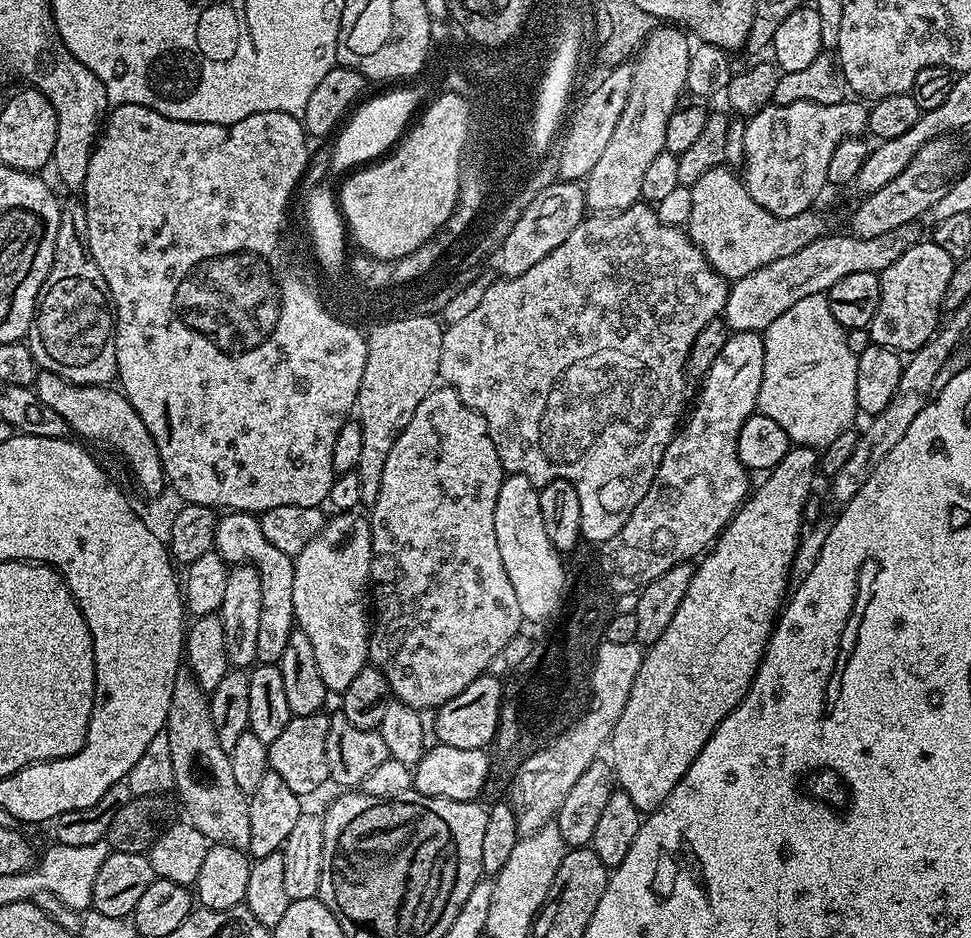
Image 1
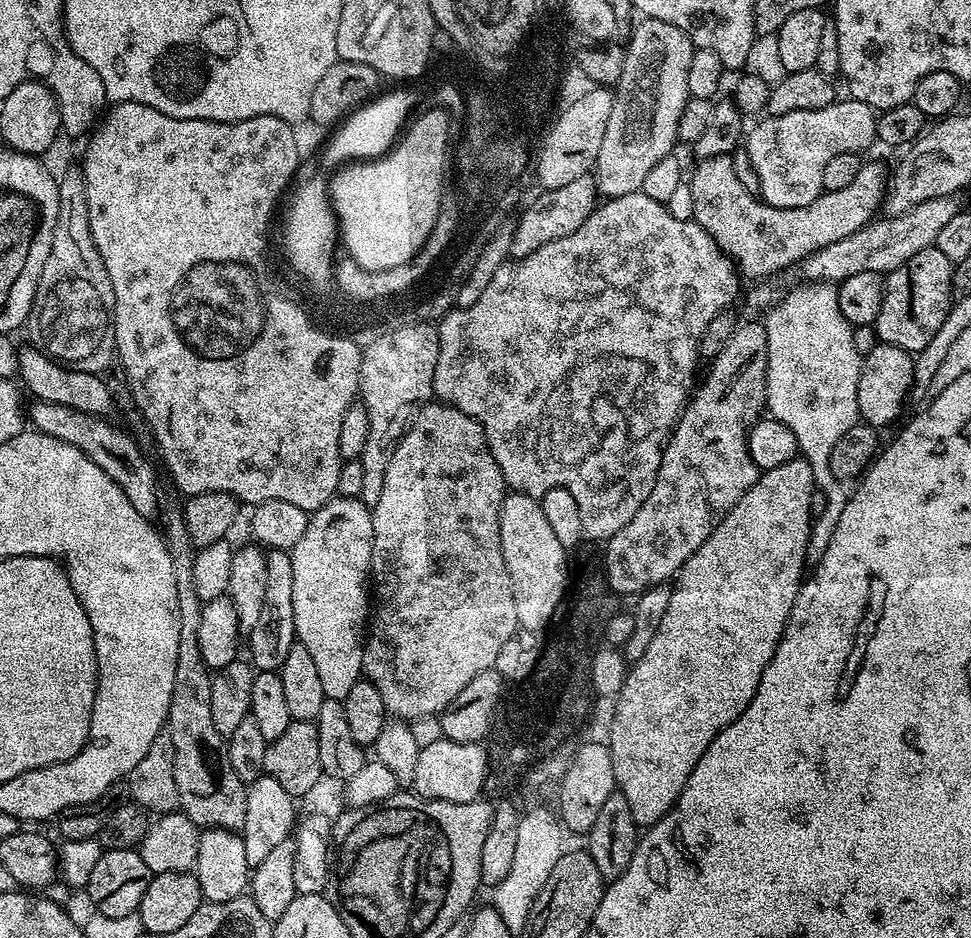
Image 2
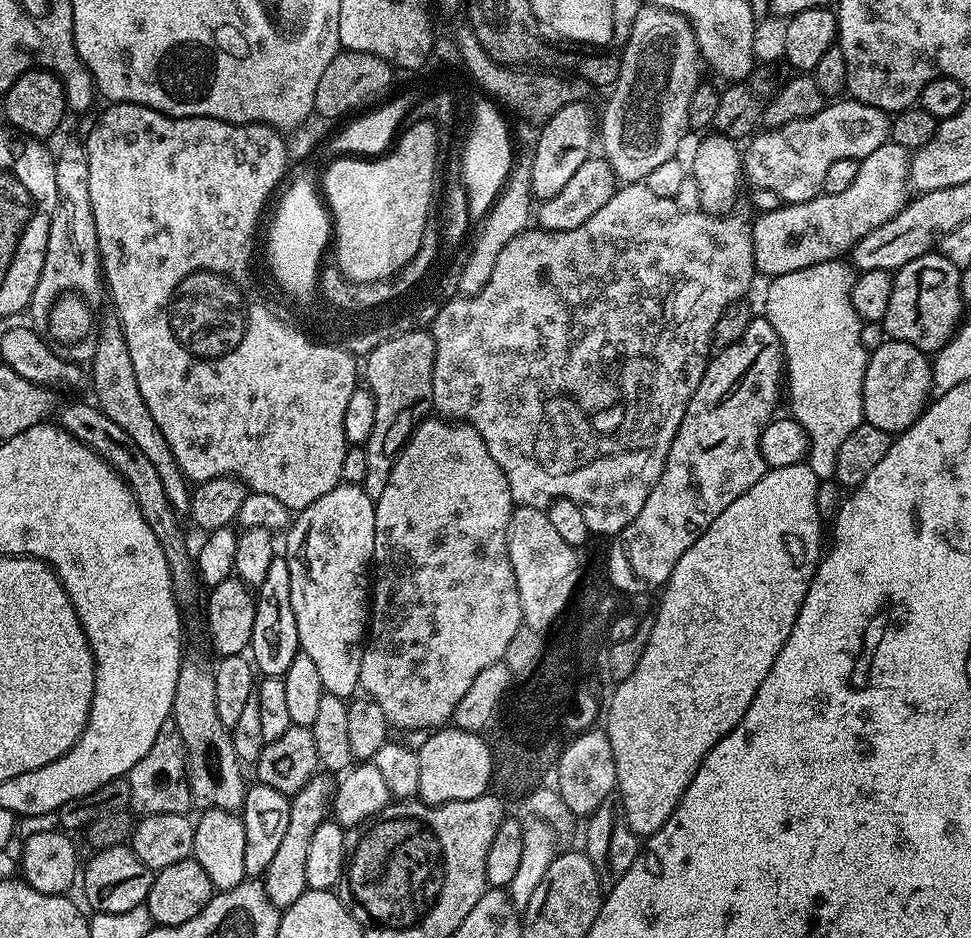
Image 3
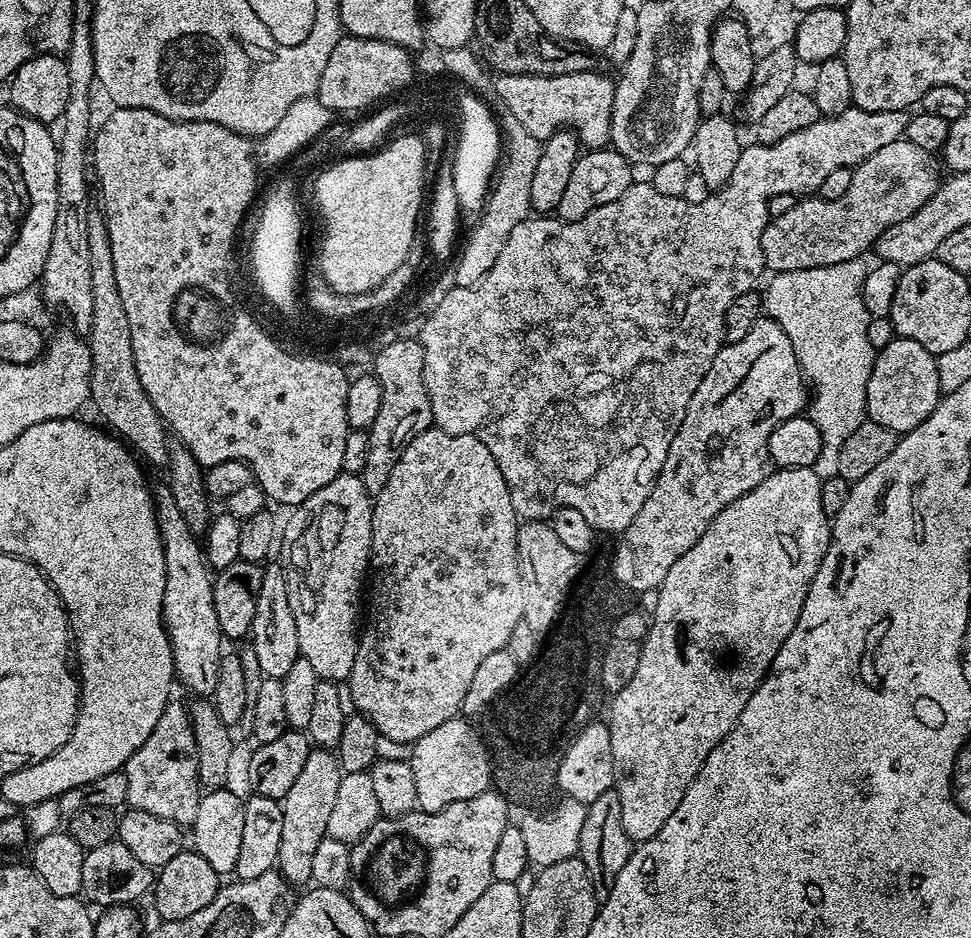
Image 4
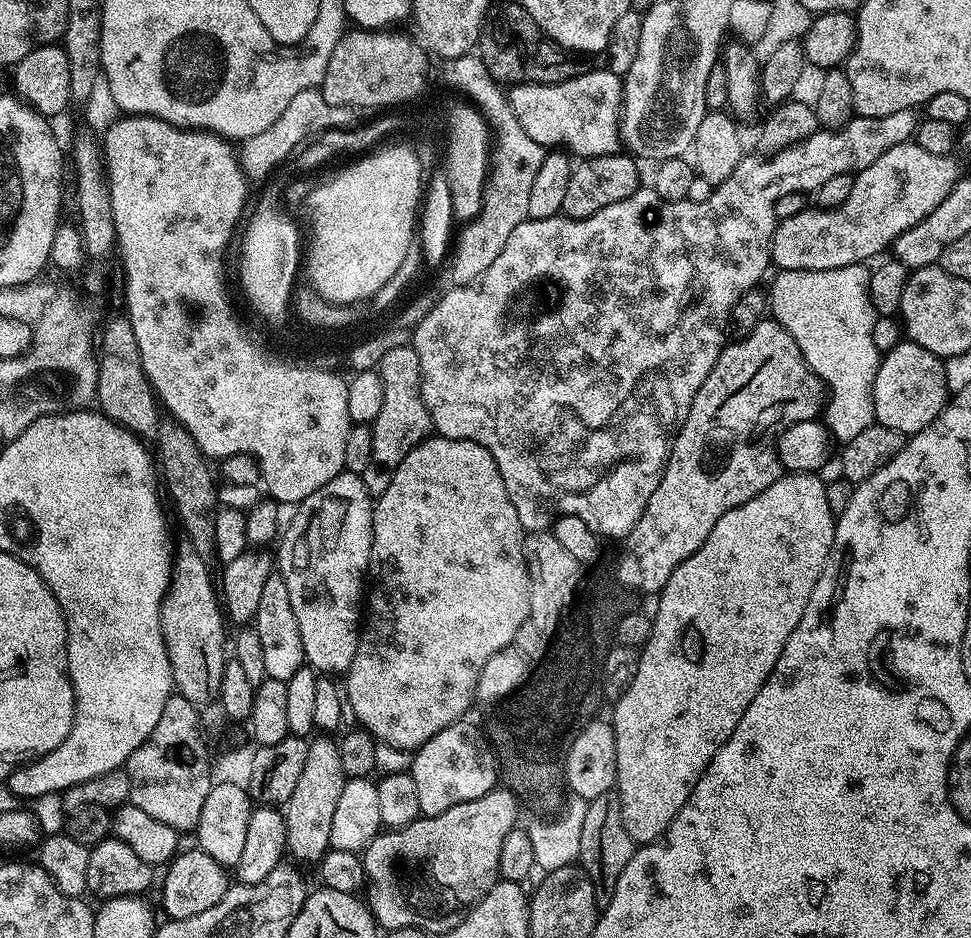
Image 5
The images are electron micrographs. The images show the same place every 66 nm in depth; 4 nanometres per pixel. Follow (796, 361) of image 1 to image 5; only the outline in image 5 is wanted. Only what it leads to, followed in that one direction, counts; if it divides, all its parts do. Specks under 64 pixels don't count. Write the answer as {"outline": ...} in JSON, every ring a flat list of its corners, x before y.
{"outline":[[864,264,834,270,780,270,770,287,771,315,798,342,798,350,830,393,822,420,840,442,862,434,876,418,872,395,882,354,874,346,874,322,878,317,870,302,868,273]]}

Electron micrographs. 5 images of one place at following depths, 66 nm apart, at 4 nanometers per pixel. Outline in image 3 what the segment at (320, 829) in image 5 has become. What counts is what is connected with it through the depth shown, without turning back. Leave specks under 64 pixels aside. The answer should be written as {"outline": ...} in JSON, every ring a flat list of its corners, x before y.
{"outline":[[317,774,291,797,290,826,286,826,286,838,282,838,270,866,264,872,262,883,272,905,278,909,289,908,308,888,306,882,306,853,310,846,310,838,314,838,314,830,322,821,329,819,330,805,334,795,334,780,331,775]]}

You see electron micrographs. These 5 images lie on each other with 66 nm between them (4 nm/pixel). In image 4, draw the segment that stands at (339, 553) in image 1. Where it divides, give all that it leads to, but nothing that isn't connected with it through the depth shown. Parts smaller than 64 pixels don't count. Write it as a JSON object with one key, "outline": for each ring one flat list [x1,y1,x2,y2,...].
{"outline":[[341,474,335,476,326,486,322,486,322,490,318,490,314,494,310,494,310,498,306,498,301,504,295,505,291,509,292,517,288,520,288,525,283,525,282,540,284,536,284,560,282,559,282,567,284,577,286,578,286,586,290,594,290,610,294,610,294,626,298,626,298,646,303,660,310,662,310,666,314,666,314,674,318,674,321,680,344,682,347,681,350,670,354,670,354,658,358,654,358,646,360,638,358,635,358,625,362,620,362,600,360,604,360,587,365,587,366,577,370,572,370,561,372,558,372,506,374,500,370,493,366,490,363,479,356,474]]}

